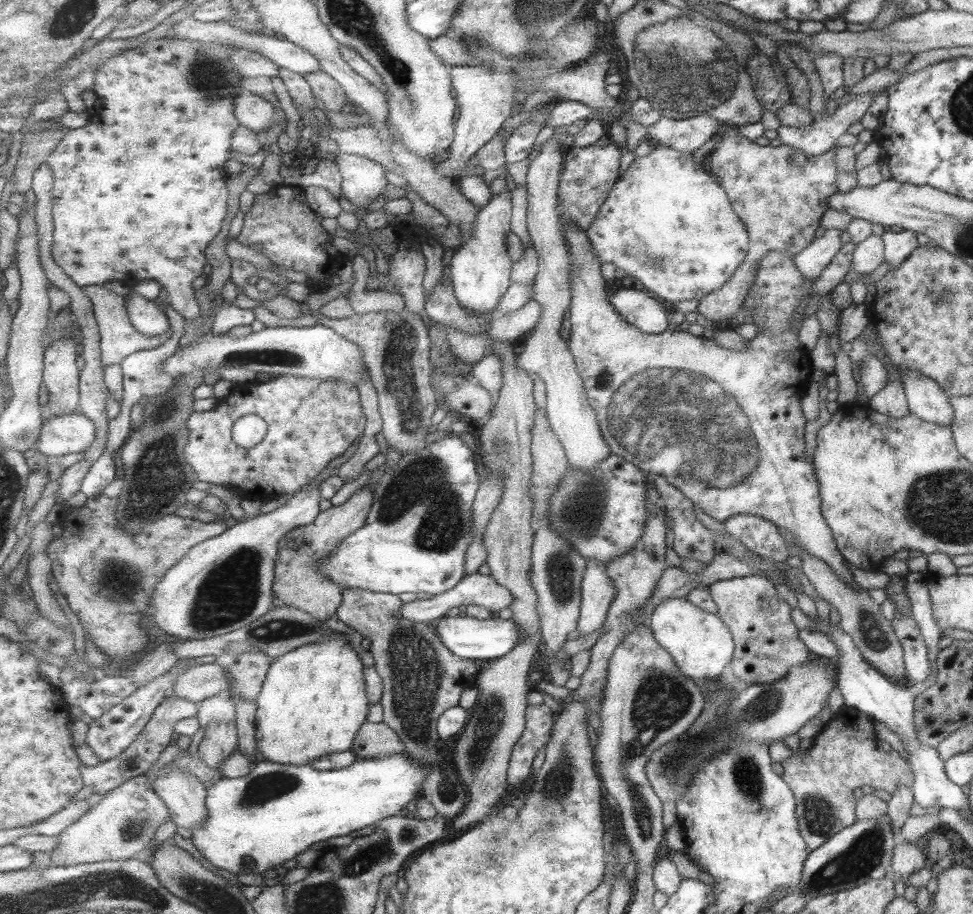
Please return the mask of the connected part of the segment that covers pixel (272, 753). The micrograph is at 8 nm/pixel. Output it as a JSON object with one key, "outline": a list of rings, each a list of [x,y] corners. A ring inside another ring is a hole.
{"outline":[[[337,632],[335,637],[331,638],[328,642],[301,646],[275,659],[274,664],[271,666],[269,677],[266,679],[265,688],[261,692],[261,696],[257,698],[257,703],[259,704],[257,743],[259,750],[266,760],[284,765],[313,765],[316,760],[322,759],[330,754],[353,750],[358,735],[362,730],[362,726],[369,721],[370,707],[373,704],[369,697],[369,683],[366,682],[365,670],[366,666],[364,666],[364,662],[362,662],[362,658],[360,658],[358,652],[352,647],[349,635],[341,632]]]}

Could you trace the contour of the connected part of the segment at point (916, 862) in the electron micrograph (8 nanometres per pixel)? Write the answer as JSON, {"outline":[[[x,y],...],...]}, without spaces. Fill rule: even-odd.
{"outline":[[[899,839],[893,850],[893,861],[890,867],[890,875],[894,879],[907,879],[909,874],[920,870],[925,866],[927,855],[920,850],[916,842],[909,843]]]}

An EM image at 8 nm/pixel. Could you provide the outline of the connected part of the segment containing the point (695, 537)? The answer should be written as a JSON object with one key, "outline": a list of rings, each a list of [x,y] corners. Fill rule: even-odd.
{"outline":[[[656,474],[656,476],[651,476],[649,479],[651,486],[656,487],[656,490],[660,493],[661,501],[666,507],[667,516],[672,518],[672,522],[674,522],[675,539],[672,546],[676,554],[681,558],[691,558],[709,565],[716,555],[715,536],[694,514],[695,504],[692,504],[692,500],[688,500],[680,492],[681,490],[676,488],[664,474]]]}

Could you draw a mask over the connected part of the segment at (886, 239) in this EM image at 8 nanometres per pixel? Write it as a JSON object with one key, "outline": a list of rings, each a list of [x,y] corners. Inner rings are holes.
{"outline":[[[904,228],[886,231],[881,238],[885,245],[884,261],[890,268],[900,266],[919,247],[917,233]]]}

